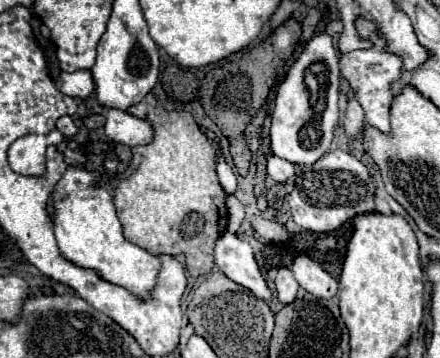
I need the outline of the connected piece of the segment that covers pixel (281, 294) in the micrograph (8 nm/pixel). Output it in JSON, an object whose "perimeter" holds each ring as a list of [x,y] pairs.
{"perimeter":[[[281,268],[277,272],[277,278],[275,278],[275,288],[277,288],[277,300],[285,306],[285,304],[291,304],[297,296],[297,280],[293,278],[291,270],[289,268]]]}

